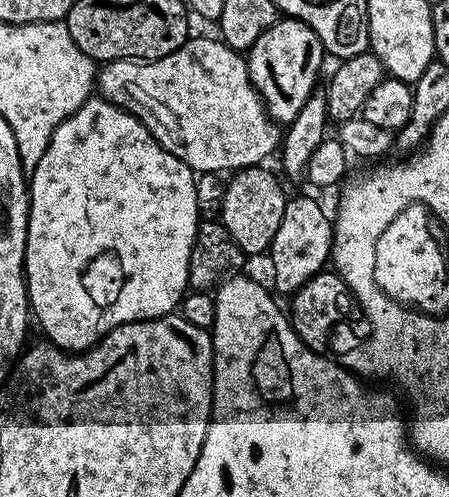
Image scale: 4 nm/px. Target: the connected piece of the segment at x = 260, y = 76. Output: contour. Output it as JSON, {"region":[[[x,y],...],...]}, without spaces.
{"region":[[[280,18],[260,35],[258,42],[252,44],[246,59],[252,85],[260,95],[264,109],[268,111],[269,120],[286,126],[298,118],[298,110],[306,106],[306,98],[317,91],[316,79],[320,76],[320,67],[326,61],[326,53],[318,34],[314,34],[309,24]]]}

